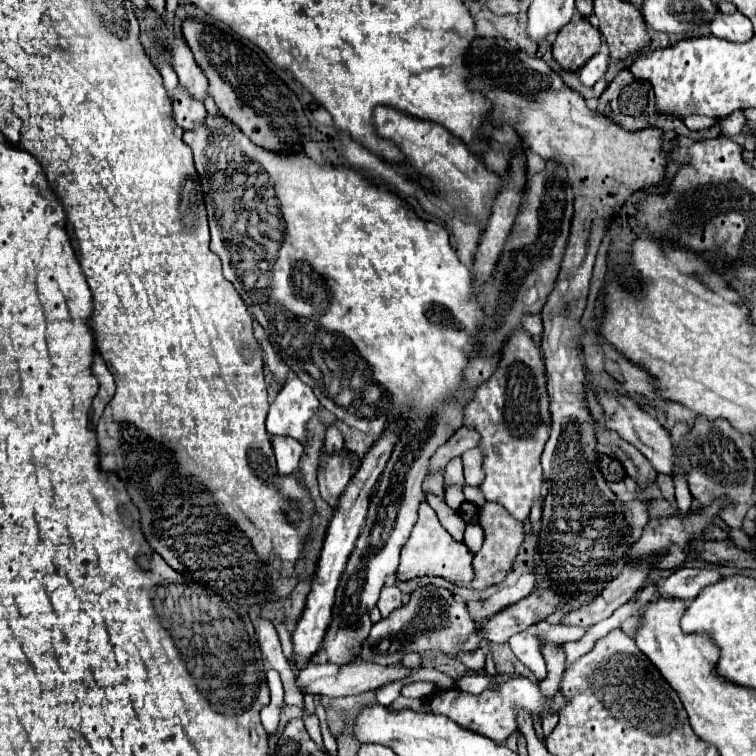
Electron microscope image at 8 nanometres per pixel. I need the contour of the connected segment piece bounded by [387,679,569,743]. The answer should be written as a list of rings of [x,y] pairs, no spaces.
[[[513,679],[503,683],[497,689],[485,689],[479,695],[461,691],[457,687],[453,689],[445,689],[435,693],[431,699],[407,699],[407,697],[397,697],[391,705],[387,705],[387,709],[393,711],[401,711],[405,707],[409,707],[411,711],[423,711],[423,713],[435,713],[435,715],[445,715],[449,719],[453,719],[457,725],[461,725],[463,729],[469,729],[473,733],[479,733],[483,737],[489,737],[495,743],[503,743],[511,733],[519,731],[519,723],[517,723],[517,715],[515,715],[515,707],[527,711],[531,717],[543,717],[547,711],[551,713],[559,713],[565,705],[569,703],[569,697],[563,695],[561,689],[555,691],[553,697],[545,697],[539,689],[539,683],[529,681],[529,679]]]

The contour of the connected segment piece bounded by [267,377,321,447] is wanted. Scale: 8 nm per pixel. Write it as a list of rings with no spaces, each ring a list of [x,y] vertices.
[[[299,377],[289,379],[277,399],[271,403],[267,415],[267,427],[273,427],[277,435],[287,435],[307,447],[307,421],[317,413],[319,399],[313,389]]]

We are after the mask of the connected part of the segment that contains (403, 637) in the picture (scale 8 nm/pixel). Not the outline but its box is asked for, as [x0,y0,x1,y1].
[361,585,485,675]

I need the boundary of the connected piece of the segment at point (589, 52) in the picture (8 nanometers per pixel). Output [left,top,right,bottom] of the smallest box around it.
[553,21,601,71]

